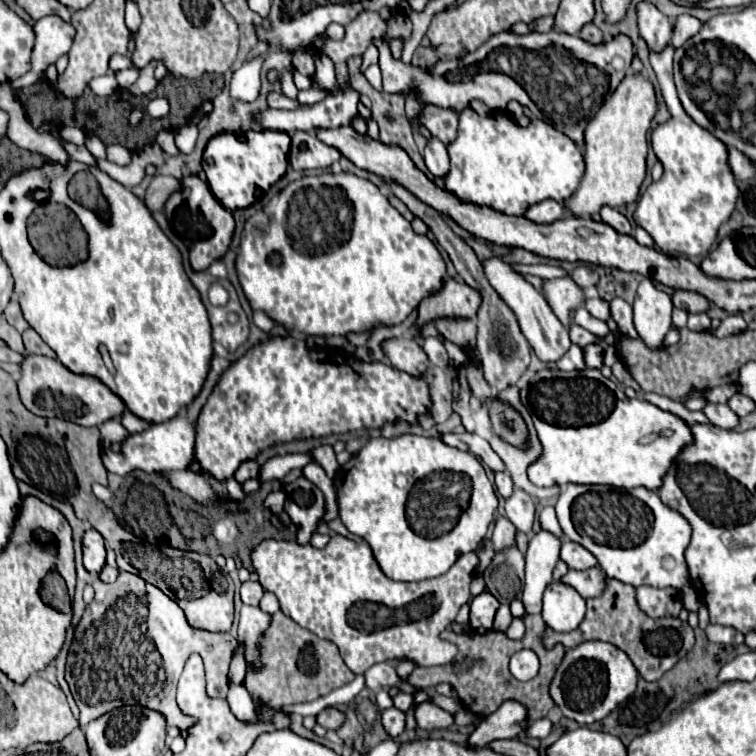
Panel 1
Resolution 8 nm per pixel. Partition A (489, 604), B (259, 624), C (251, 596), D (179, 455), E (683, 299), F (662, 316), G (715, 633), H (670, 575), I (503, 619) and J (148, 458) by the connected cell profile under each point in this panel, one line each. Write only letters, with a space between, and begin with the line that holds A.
A
B
C
D J
E
F
G
H
I

